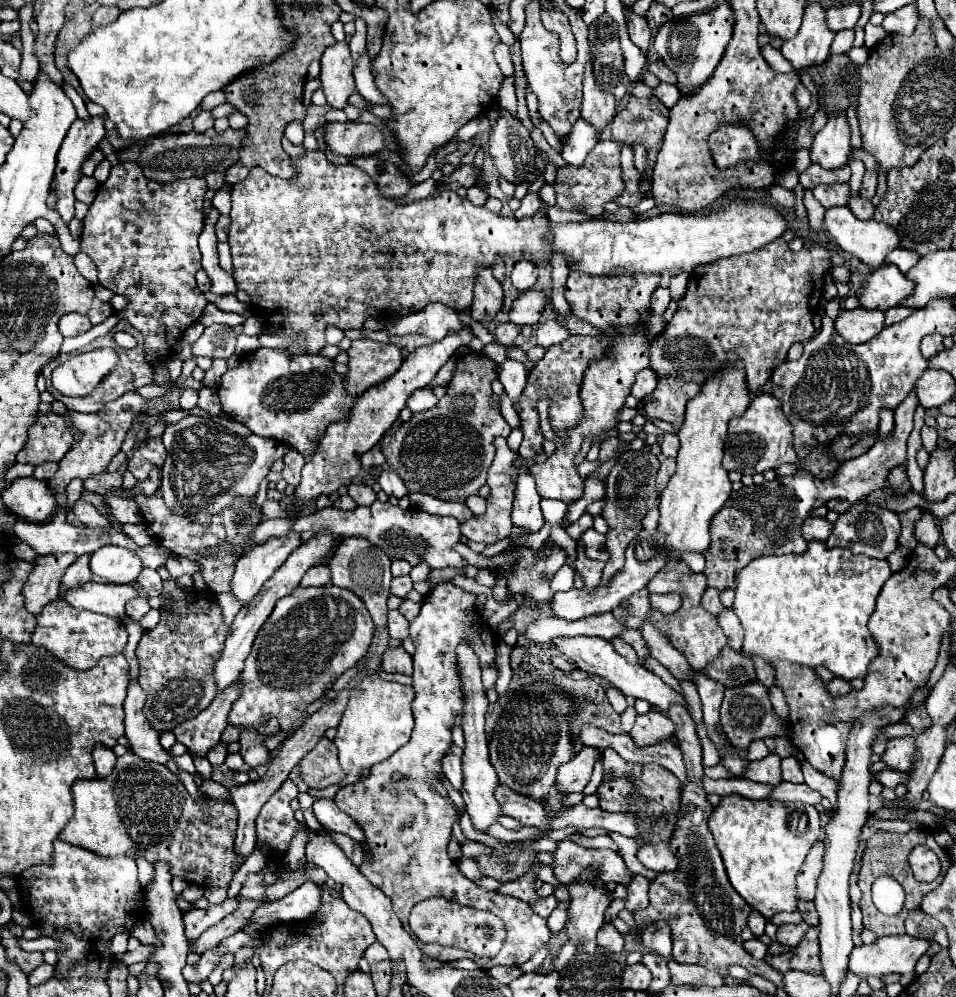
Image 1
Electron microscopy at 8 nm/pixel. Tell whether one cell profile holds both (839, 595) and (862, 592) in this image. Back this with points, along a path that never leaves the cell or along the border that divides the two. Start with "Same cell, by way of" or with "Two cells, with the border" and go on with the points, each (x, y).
Same cell, by way of (851, 591)

